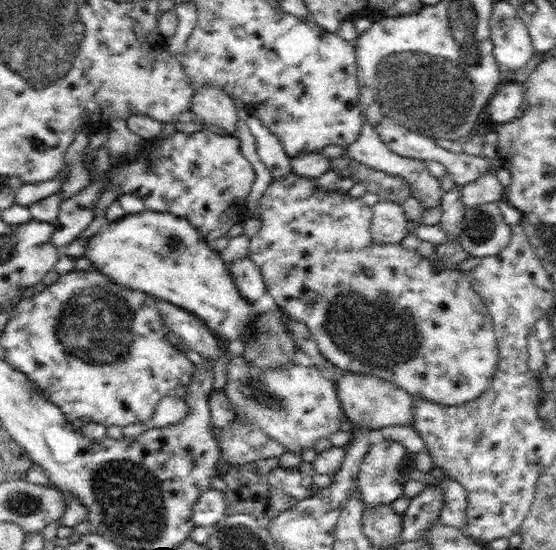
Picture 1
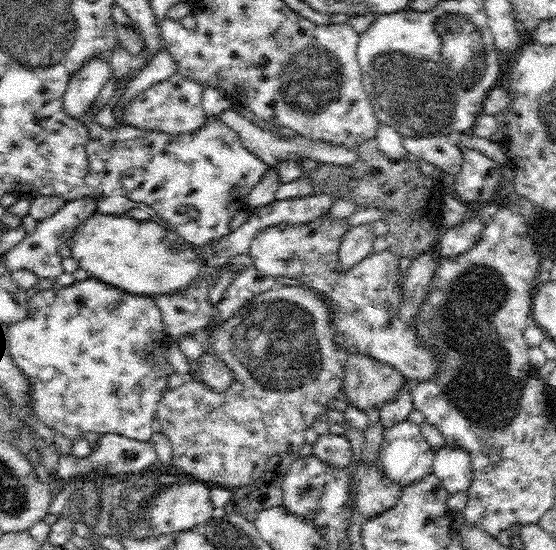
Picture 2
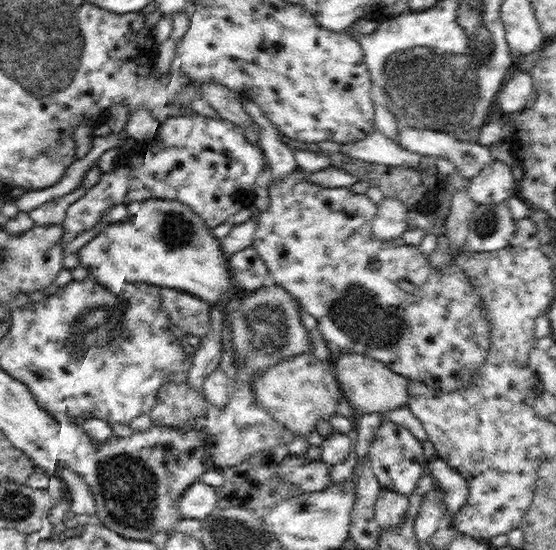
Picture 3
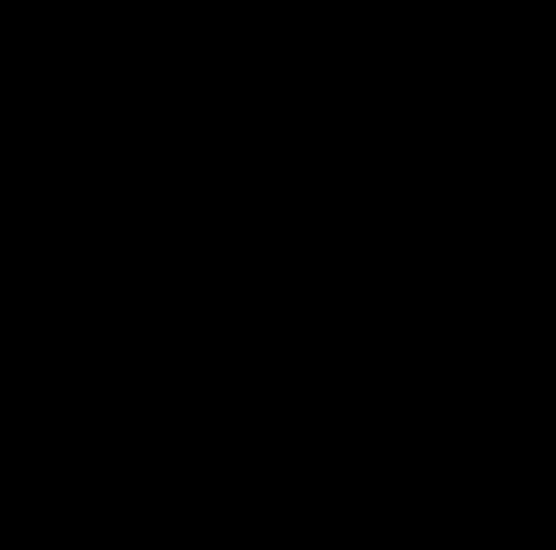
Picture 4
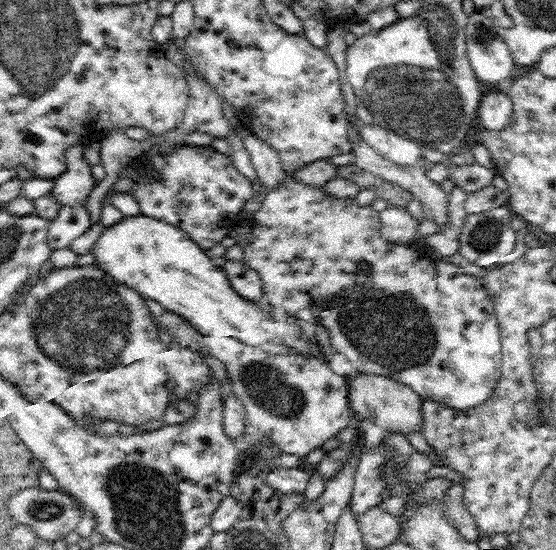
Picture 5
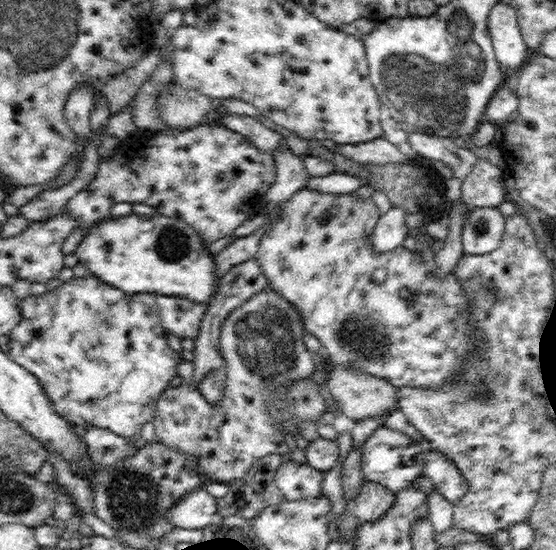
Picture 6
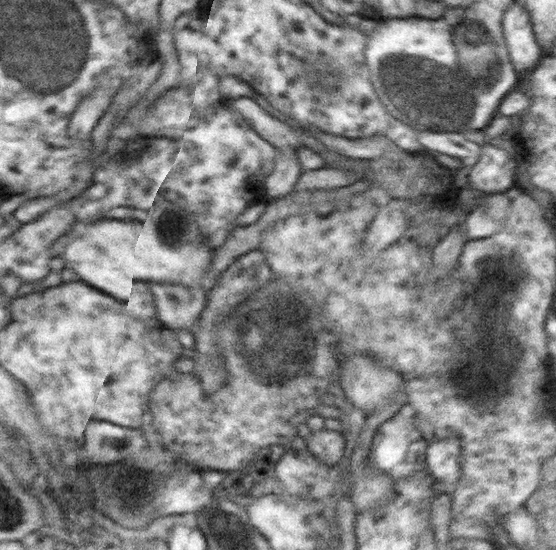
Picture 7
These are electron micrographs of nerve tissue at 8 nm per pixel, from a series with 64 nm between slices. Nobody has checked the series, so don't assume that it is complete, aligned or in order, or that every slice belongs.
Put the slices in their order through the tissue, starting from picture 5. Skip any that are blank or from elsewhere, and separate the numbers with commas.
5, 1, 3, 6, 7, 2

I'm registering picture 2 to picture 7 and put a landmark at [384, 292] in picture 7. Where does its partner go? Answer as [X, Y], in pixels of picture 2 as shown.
[363, 294]

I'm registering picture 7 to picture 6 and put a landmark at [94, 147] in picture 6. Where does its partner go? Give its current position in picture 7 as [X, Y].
[93, 158]

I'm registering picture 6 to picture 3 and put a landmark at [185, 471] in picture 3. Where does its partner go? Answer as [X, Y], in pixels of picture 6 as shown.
[191, 481]

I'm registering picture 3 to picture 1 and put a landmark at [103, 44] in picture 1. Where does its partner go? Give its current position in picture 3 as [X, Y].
[100, 56]

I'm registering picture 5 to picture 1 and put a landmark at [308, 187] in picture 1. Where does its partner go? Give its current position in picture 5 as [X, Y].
[309, 198]

